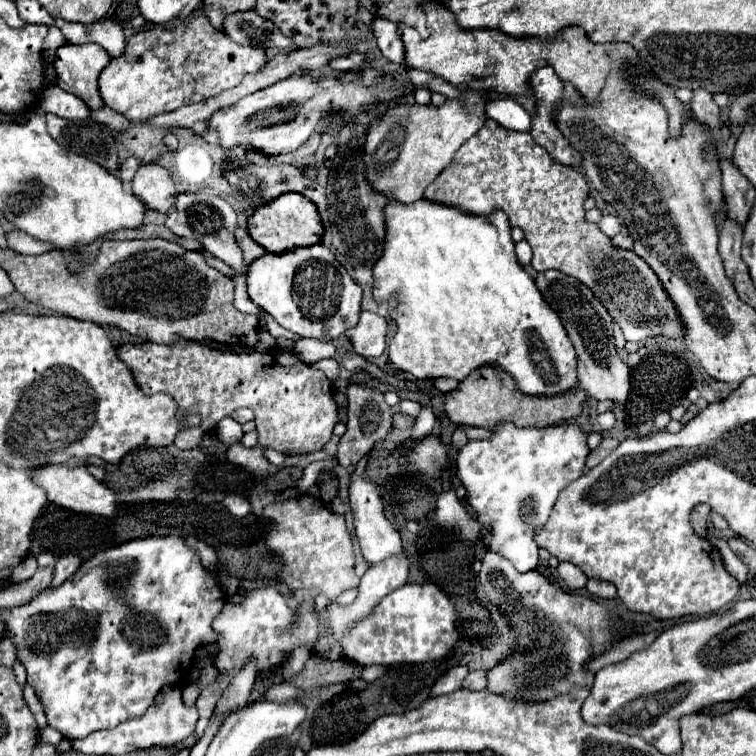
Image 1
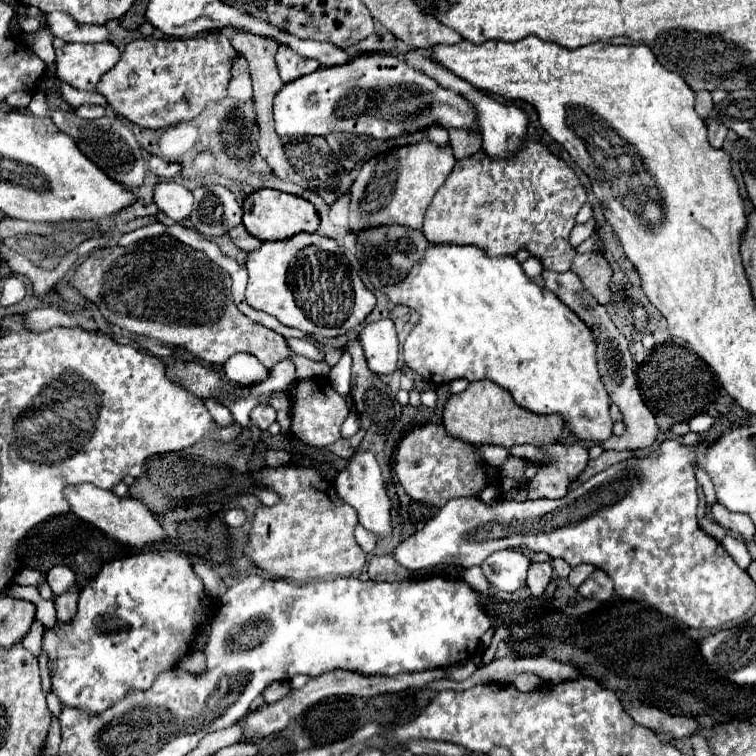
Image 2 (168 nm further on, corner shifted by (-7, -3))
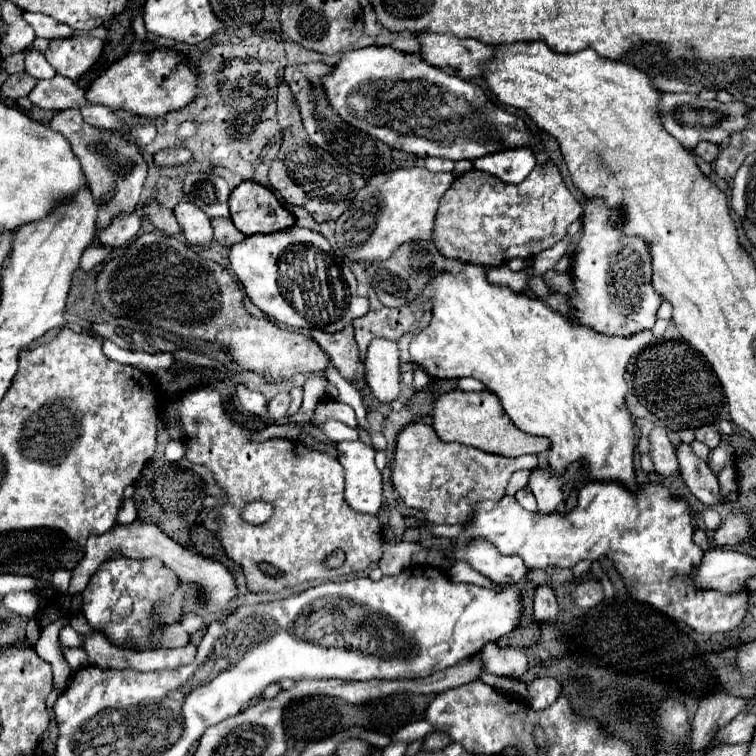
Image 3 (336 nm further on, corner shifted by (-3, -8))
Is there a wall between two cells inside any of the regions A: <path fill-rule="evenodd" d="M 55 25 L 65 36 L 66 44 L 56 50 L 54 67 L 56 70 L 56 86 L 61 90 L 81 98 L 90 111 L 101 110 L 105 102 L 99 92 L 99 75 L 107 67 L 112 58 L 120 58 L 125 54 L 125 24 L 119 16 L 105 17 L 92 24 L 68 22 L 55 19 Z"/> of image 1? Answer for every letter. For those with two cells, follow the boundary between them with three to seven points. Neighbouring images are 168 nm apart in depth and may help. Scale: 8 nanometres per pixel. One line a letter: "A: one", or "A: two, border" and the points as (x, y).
A: two, border (66, 43), (96, 43), (111, 59)

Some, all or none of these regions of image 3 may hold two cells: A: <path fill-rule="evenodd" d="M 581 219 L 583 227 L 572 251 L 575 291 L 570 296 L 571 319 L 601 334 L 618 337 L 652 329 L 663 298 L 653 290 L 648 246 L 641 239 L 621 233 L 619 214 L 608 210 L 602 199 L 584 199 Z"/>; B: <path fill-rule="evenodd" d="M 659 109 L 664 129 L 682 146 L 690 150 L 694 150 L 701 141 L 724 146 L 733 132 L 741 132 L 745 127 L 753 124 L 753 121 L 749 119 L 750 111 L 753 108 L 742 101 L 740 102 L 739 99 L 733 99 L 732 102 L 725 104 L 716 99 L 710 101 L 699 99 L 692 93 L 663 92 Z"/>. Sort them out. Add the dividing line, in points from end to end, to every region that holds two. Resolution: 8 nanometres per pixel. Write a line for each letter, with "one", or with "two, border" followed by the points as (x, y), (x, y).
A: one
B: one

